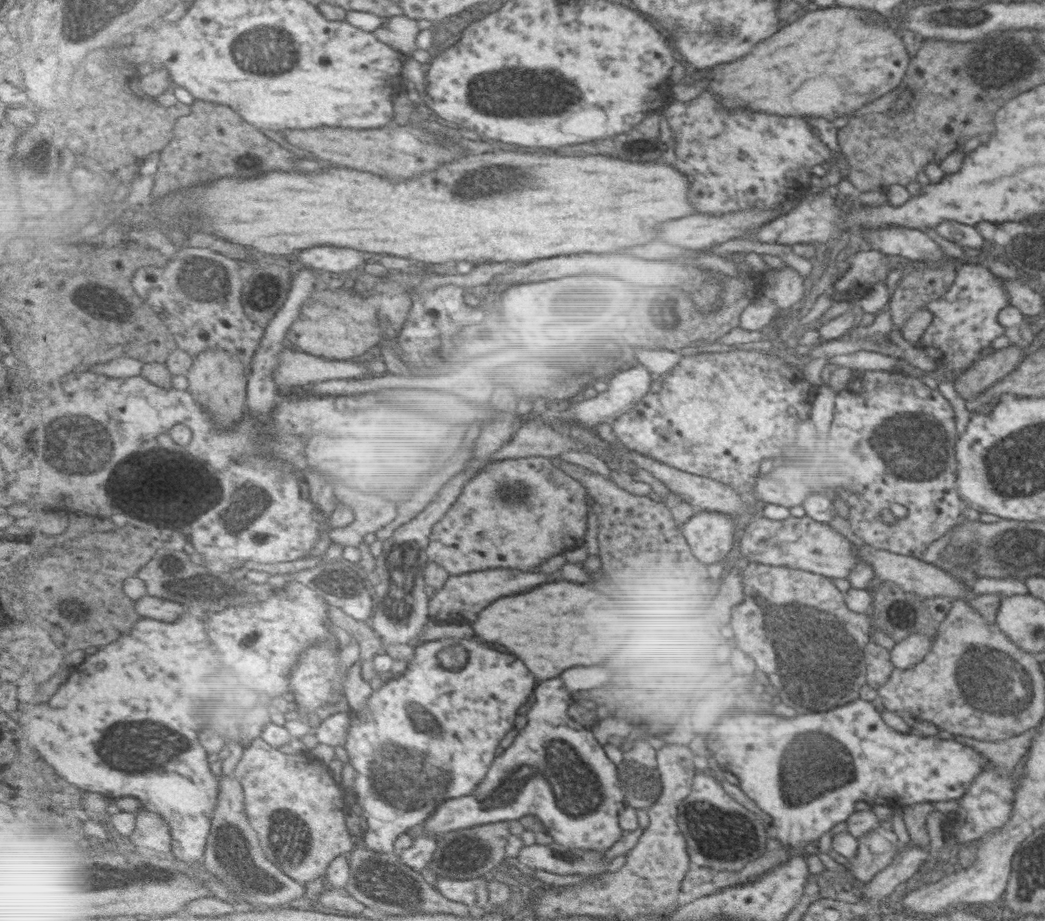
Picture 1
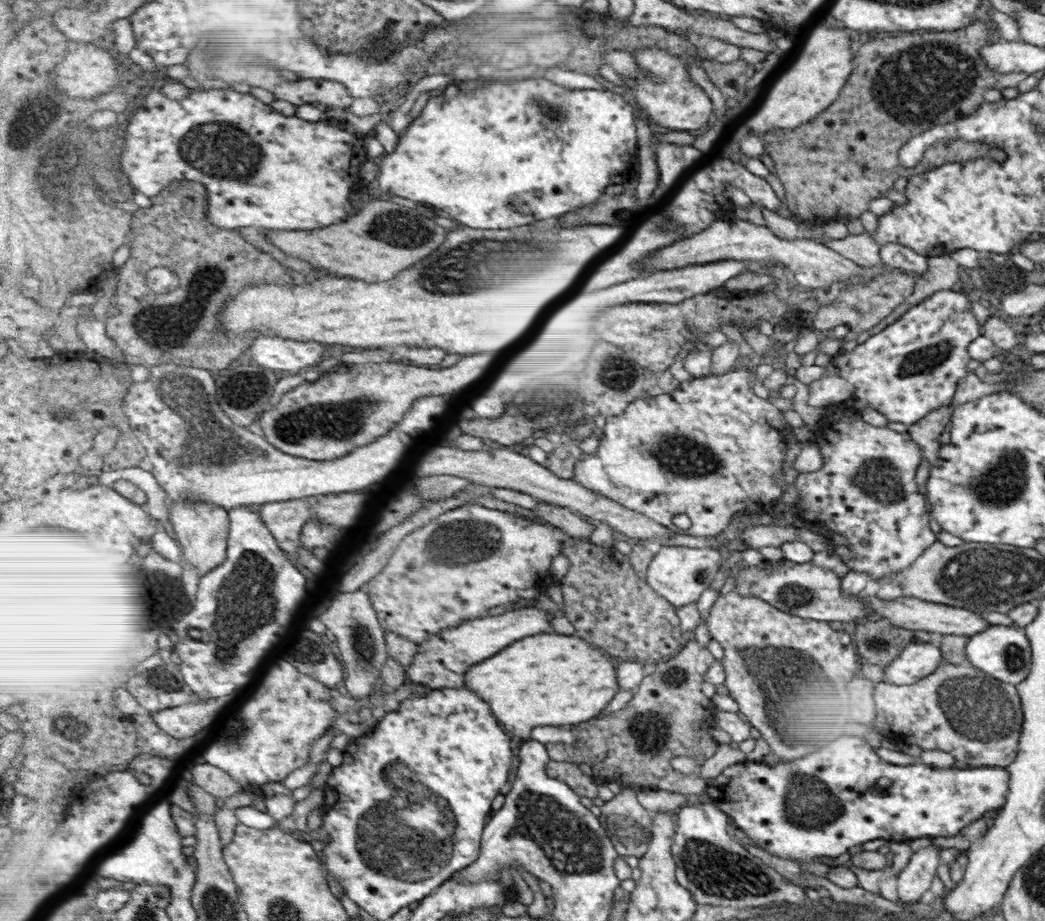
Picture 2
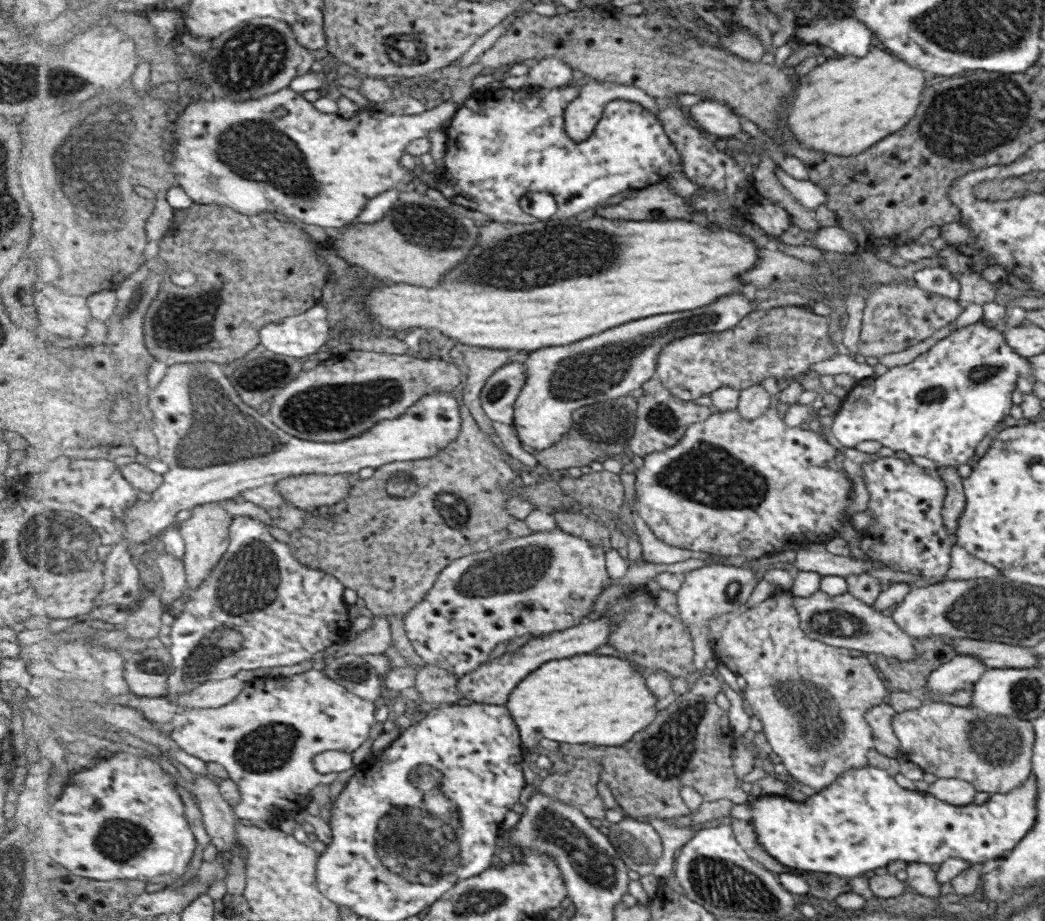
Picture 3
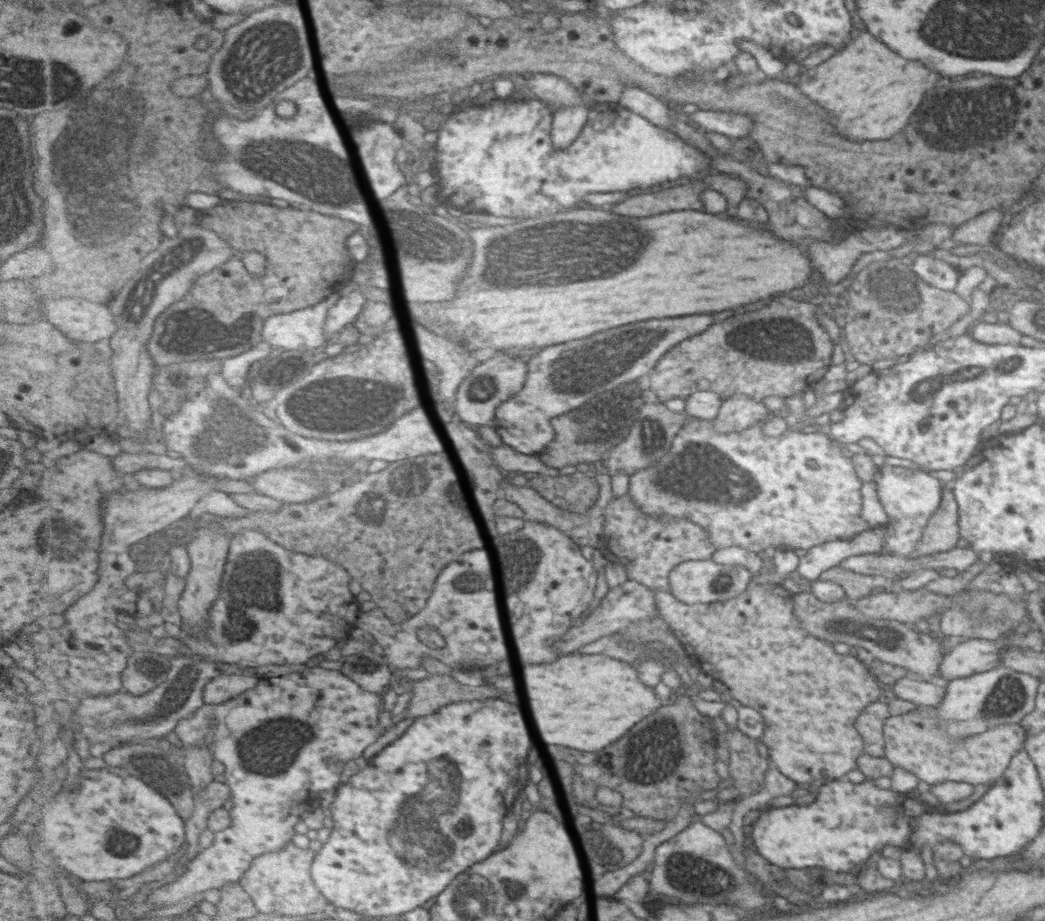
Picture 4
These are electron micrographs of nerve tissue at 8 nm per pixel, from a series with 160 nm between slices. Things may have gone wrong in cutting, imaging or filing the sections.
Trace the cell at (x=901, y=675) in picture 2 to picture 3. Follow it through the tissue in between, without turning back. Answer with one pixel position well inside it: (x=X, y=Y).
(x=962, y=672)

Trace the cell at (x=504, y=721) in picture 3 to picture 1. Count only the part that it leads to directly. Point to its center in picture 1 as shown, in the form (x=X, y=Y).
(x=432, y=737)

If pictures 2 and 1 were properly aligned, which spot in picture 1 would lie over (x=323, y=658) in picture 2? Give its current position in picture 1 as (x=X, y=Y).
(x=357, y=593)

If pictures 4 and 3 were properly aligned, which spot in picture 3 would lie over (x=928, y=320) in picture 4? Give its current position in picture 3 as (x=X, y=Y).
(x=930, y=319)

